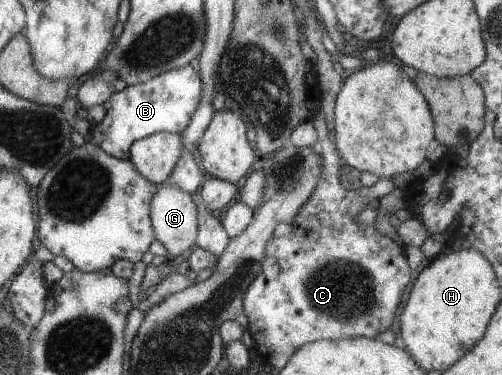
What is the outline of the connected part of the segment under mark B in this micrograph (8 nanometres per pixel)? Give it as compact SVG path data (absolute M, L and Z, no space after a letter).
M190 63L157 74L143 83L126 85L101 104L104 118L89 126L91 142L114 158L128 159L129 146L138 139L158 131L180 134L188 124L191 112L198 106L201 88L199 74Z

